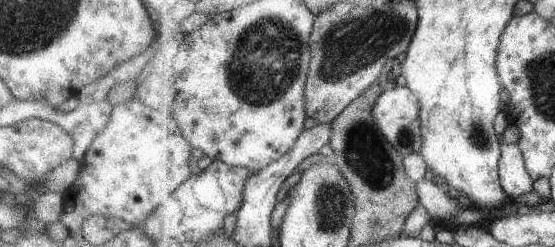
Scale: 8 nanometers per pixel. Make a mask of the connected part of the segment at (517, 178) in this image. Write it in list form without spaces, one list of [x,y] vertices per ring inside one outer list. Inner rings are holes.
[[[517,143],[502,145],[501,165],[499,175],[504,190],[509,194],[510,199],[532,192],[536,182],[528,172],[525,163],[523,150]]]

